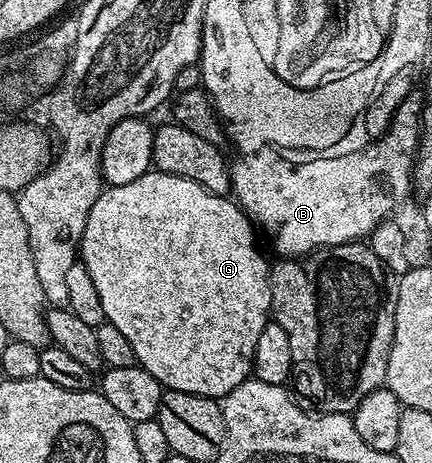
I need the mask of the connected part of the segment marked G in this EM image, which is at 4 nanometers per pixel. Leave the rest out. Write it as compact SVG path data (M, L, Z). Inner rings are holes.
M154 169L137 177L137 181L129 181L129 185L107 187L97 197L93 209L89 209L89 221L85 221L83 230L81 261L89 269L89 277L93 277L93 285L97 285L97 293L101 296L101 306L105 309L107 322L117 325L117 329L125 333L129 345L133 345L136 364L153 373L153 377L157 377L157 381L163 384L166 390L204 395L219 401L233 389L237 389L237 385L241 385L252 374L261 329L265 329L265 325L272 318L271 267L266 257L259 252L259 247L255 244L255 235L257 239L256 228L243 208L227 195L214 195L185 177Z

